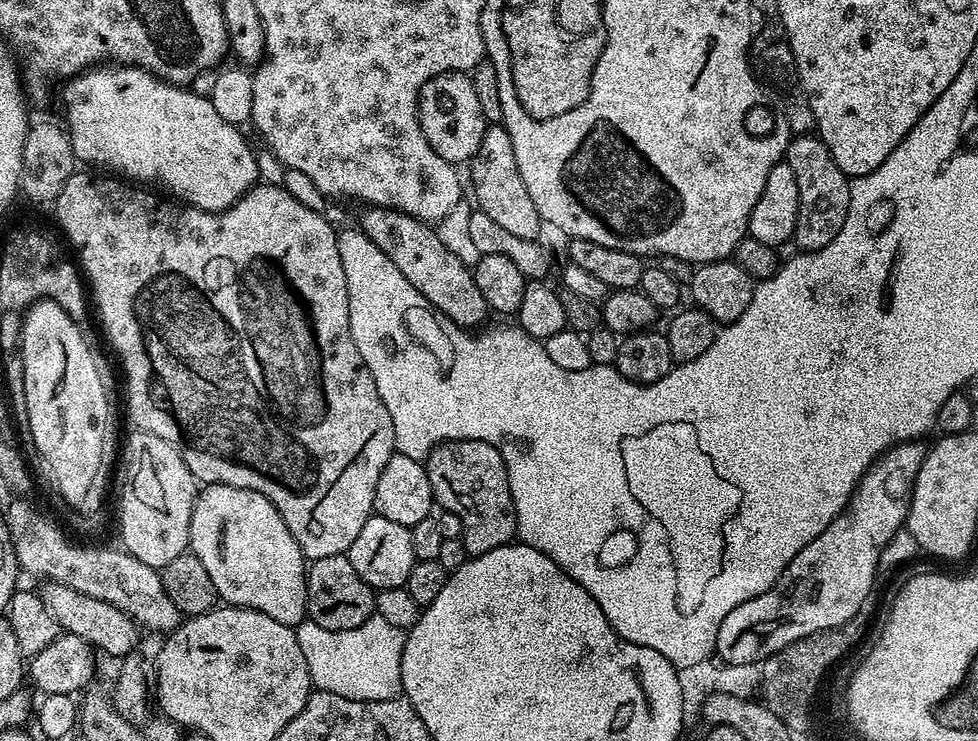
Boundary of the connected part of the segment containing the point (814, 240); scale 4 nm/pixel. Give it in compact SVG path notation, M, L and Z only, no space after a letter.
M793 135L788 140L786 162L794 170L798 182L798 222L794 237L795 247L801 252L817 252L822 246L830 246L846 222L850 210L850 180L834 162L830 150L819 135Z

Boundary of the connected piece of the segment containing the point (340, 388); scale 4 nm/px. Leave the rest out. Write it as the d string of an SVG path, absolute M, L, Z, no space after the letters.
M76 170L62 186L54 209L61 230L68 235L67 243L72 243L80 251L78 264L86 277L94 301L94 312L100 315L104 332L124 363L124 376L128 379L128 416L136 423L133 425L141 432L149 432L170 442L170 446L182 454L182 462L186 462L190 474L194 474L201 485L229 484L262 494L262 498L266 498L274 510L282 514L282 522L286 522L290 534L294 534L294 542L298 542L305 557L313 561L345 555L354 538L358 538L362 526L366 526L373 516L372 503L378 474L382 474L386 462L396 452L394 422L390 418L390 410L386 410L382 398L378 398L378 386L374 386L374 378L366 362L362 362L362 354L358 354L358 346L354 346L354 338L350 334L350 298L346 270L342 270L342 258L338 258L337 229L332 228L326 217L307 208L286 189L264 183L257 183L226 211L207 212L171 199L159 200L143 192L148 191L143 187L121 182L108 174Z

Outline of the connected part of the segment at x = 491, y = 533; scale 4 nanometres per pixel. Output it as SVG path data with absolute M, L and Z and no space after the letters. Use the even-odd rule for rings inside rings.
M447 440L429 454L426 461L432 499L443 511L458 514L462 518L464 535L462 537L469 557L486 554L503 544L513 543L516 536L516 507L510 494L506 466L502 454L481 440Z

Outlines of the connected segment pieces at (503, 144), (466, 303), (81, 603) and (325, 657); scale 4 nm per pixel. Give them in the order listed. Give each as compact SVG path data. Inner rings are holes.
M492 122L484 129L484 137L478 146L476 155L470 161L472 167L472 192L476 195L475 207L485 212L492 221L498 222L510 234L527 240L537 239L541 234L542 221L534 201L530 198L530 190L526 190L526 182L522 182L522 174L518 174L518 166L514 158L514 142L510 142L510 134L503 123Z
M372 206L365 212L368 213L361 218L358 224L366 238L370 238L370 242L374 242L374 246L378 246L378 250L385 252L390 258L390 262L394 262L394 266L398 266L398 270L402 270L402 274L406 274L406 282L410 282L410 286L414 286L414 290L418 290L418 294L425 296L434 308L437 308L446 318L450 318L459 328L476 330L483 325L480 323L490 316L490 309L486 298L482 298L482 290L478 290L473 269L464 265L453 251L448 250L442 244L437 229L431 223L418 220L414 216L407 216L404 211L391 207Z
M53 582L41 583L38 591L44 603L44 609L51 614L63 631L78 634L78 638L82 638L87 644L92 645L93 649L99 650L101 653L104 651L108 656L123 658L137 651L136 643L140 640L141 629L136 621L132 620L118 606L79 593L70 586Z
M373 614L354 630L331 632L307 618L295 630L313 689L351 700L394 700L401 695L405 629L390 626L386 618Z

